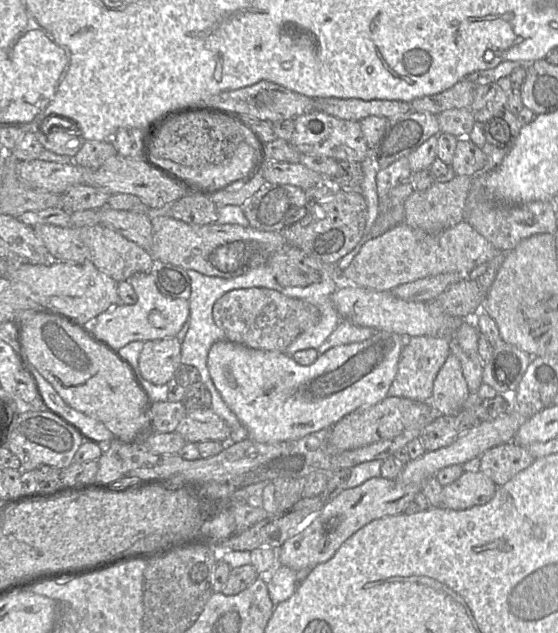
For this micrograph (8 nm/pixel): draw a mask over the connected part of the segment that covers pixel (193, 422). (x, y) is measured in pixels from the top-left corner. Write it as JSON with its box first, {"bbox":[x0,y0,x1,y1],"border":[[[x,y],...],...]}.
{"bbox":[175,408,230,443],"border":[[[210,408],[187,411],[186,416],[181,420],[175,431],[187,443],[223,442],[230,436],[230,427]]]}

